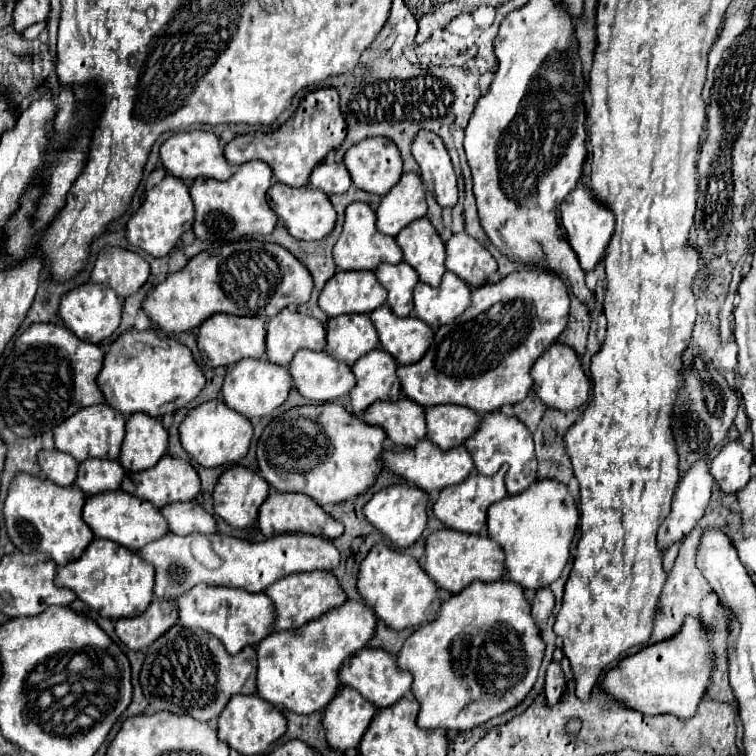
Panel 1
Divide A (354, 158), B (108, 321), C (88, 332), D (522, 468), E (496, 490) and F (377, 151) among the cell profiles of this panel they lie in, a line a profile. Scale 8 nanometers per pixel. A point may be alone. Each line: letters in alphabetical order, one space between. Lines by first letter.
A F
B C
D
E

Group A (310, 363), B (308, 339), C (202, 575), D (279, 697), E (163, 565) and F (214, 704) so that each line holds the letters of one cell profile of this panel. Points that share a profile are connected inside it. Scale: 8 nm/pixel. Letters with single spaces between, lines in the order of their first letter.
A
B
C E
D
F

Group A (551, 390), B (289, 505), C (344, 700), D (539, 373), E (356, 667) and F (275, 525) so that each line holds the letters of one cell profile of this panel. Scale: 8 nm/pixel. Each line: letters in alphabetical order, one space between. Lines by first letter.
A D
B F
C
E

